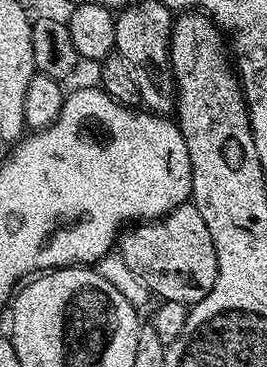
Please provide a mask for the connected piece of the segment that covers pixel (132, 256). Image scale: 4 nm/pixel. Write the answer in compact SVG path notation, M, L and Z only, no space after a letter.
M190 202L174 207L158 221L139 221L128 226L117 240L117 254L138 279L145 281L148 292L159 295L160 300L194 305L209 297L217 281L217 249L213 237L209 237L209 225Z

